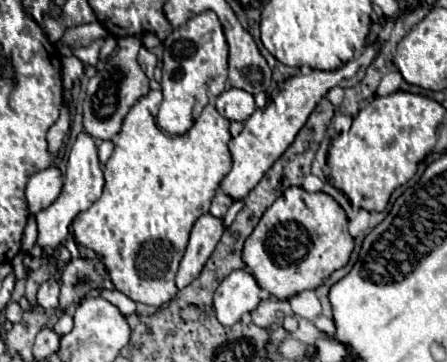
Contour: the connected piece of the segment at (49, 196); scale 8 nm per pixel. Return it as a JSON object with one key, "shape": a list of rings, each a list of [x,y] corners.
{"shape":[[[56,166],[36,172],[26,184],[26,202],[30,216],[36,216],[40,210],[48,208],[60,194],[62,174]]]}

